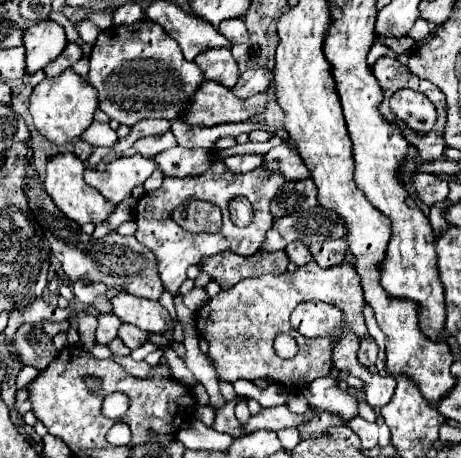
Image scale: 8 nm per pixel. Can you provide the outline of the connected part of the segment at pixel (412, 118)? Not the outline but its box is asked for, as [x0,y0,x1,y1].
[389,88,437,134]

